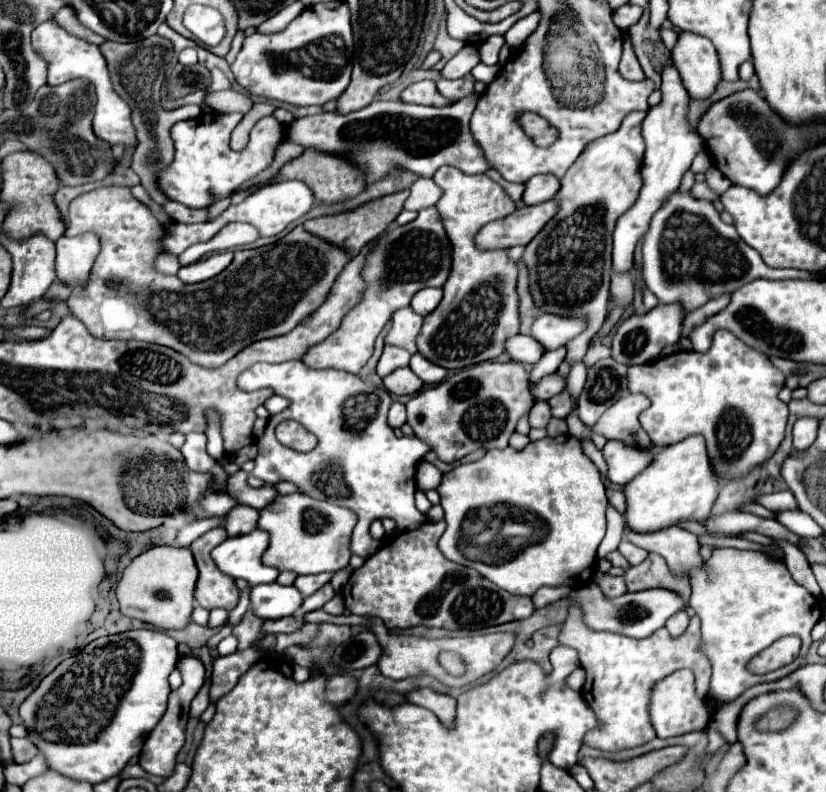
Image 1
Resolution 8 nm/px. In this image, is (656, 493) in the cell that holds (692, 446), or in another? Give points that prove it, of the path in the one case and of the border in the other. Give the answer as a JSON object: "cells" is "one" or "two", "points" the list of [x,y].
{"cells":"one","points":[[673,466]]}

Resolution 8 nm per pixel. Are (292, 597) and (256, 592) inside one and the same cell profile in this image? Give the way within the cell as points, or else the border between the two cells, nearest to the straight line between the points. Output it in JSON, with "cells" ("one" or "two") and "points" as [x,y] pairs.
{"cells":"one","points":[[274,593]]}

